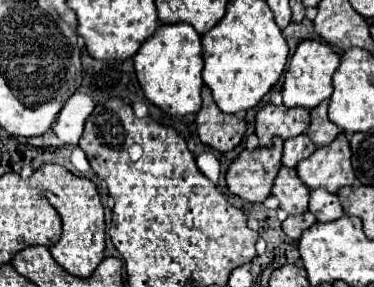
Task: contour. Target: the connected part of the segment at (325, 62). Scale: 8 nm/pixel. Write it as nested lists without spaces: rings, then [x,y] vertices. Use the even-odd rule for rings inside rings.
[[[303,40],[295,54],[289,60],[289,68],[285,72],[285,80],[283,80],[283,104],[293,108],[293,106],[303,106],[303,108],[315,108],[319,102],[323,102],[325,98],[331,96],[333,88],[331,88],[331,76],[339,66],[339,54],[325,42],[319,40]]]

